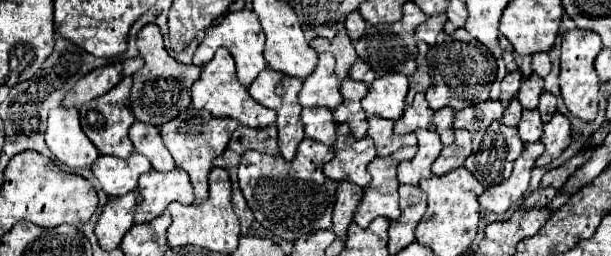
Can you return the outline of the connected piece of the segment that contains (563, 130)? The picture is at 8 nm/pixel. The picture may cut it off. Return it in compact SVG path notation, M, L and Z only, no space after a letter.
M555 113L553 119L545 125L545 131L541 135L541 143L545 145L545 153L537 159L537 165L545 167L551 161L555 161L557 157L561 157L561 153L571 145L569 119L561 113Z

